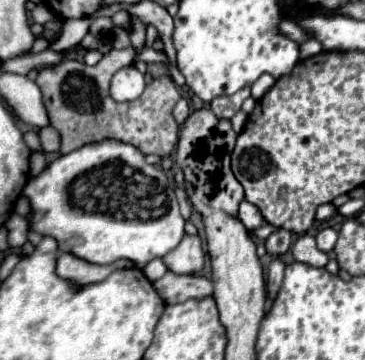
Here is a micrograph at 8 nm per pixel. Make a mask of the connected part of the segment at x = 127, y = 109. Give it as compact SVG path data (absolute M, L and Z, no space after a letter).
M134 47L110 51L92 67L76 59L66 59L60 65L40 71L36 83L40 91L44 91L44 105L48 109L50 125L56 127L62 137L60 153L70 153L72 149L104 139L118 139L136 145L144 153L156 153L160 157L172 153L178 143L178 123L172 117L172 109L180 99L180 91L170 75L156 77L150 85L146 85L144 93L130 103L118 103L110 97L110 79L114 71L132 63L134 51Z

